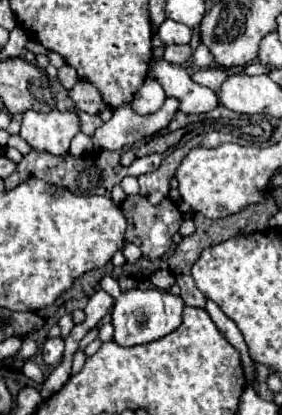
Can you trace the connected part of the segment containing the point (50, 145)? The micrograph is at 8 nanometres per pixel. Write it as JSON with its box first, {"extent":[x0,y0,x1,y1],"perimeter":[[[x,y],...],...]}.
{"extent":[20,110,80,154],"perimeter":[[[28,110],[22,118],[20,136],[36,150],[50,154],[66,154],[70,140],[80,132],[80,118],[72,110],[64,112],[34,112]]]}

